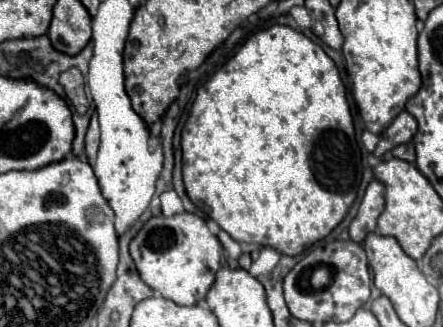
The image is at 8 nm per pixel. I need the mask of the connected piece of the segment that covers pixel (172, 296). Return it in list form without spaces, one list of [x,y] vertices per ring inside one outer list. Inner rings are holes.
[[[182,212],[176,216],[154,216],[150,218],[140,232],[130,242],[130,256],[136,264],[136,270],[140,278],[160,296],[180,304],[180,306],[194,306],[200,304],[206,296],[206,290],[210,290],[214,282],[214,274],[220,270],[220,242],[218,238],[208,230],[206,222],[190,212]]]

